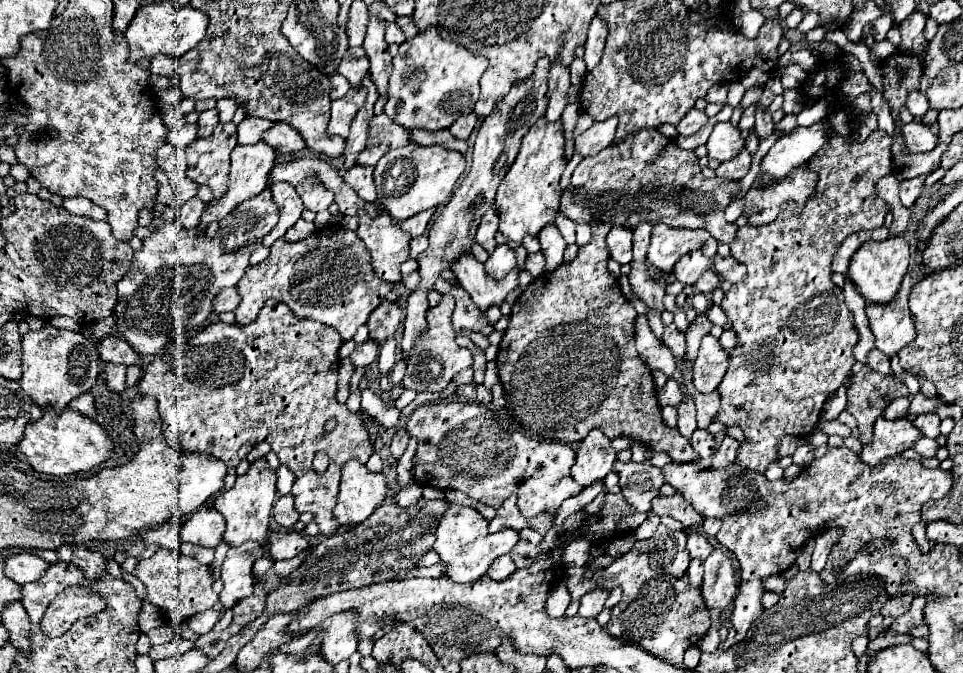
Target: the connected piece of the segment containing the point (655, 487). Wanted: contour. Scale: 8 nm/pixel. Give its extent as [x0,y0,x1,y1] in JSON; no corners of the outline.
[614,460,666,512]

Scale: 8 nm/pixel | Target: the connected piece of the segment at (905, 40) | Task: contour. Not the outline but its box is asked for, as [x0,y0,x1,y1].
[900,12,928,54]

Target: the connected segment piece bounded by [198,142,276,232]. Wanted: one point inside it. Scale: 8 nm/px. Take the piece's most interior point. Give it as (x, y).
(250, 164)

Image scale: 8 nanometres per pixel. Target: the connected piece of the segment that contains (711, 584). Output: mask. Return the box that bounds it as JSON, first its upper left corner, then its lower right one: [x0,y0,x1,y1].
[704,550,738,612]

